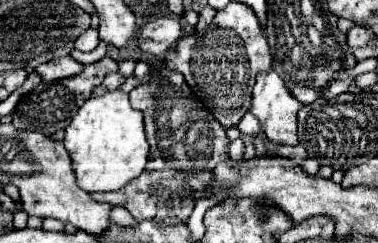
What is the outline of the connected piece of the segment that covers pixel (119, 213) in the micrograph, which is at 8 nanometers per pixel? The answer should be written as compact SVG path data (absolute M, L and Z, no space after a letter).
M112 207L110 221L116 223L116 225L120 225L120 227L134 227L134 225L138 225L136 219L132 219L130 211L126 211L124 207Z

